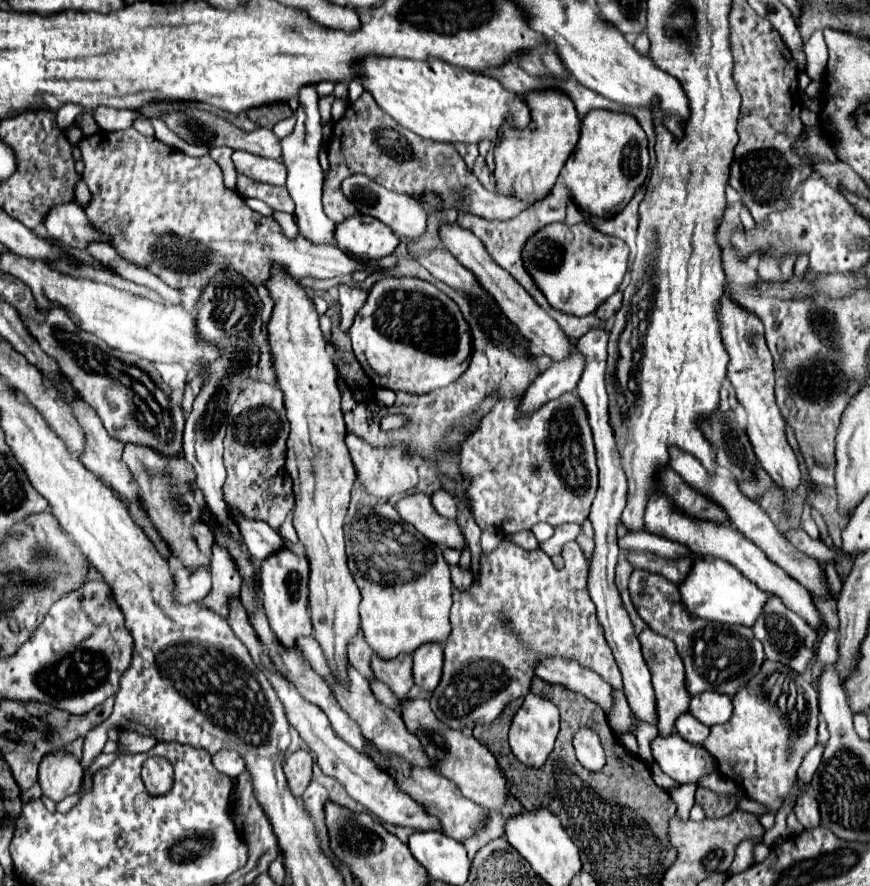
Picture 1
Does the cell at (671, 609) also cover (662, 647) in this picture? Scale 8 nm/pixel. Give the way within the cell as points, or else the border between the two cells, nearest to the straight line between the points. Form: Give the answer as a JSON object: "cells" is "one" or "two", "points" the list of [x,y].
{"cells":"two","points":[[647,627],[652,628],[654,632],[666,638],[670,638],[676,645],[678,654],[682,657],[684,663],[687,693],[691,697]]}

